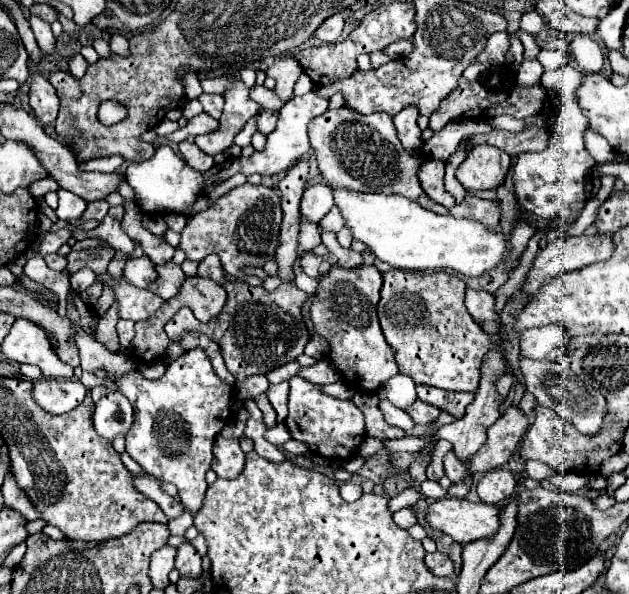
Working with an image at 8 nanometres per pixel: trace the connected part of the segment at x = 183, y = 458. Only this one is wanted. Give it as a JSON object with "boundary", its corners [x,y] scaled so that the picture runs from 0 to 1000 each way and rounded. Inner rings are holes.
{"boundary":[[[305,586],[277,609],[267,613],[264,630],[251,640],[232,640],[219,626],[200,630],[200,636],[184,640],[191,660],[207,673],[213,687],[213,714],[210,724],[200,731],[200,761],[242,801],[273,811],[283,822],[283,835],[302,865],[312,865],[324,852],[328,835],[328,795],[337,781],[337,754],[343,734],[359,717],[359,707],[369,707],[369,673],[372,673],[372,650],[356,643],[337,620],[331,596],[321,586]]]}

